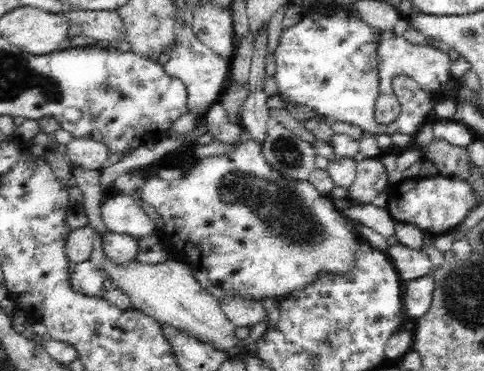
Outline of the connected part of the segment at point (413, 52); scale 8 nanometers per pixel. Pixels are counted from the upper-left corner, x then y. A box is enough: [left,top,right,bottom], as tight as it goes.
[375,36,462,123]

